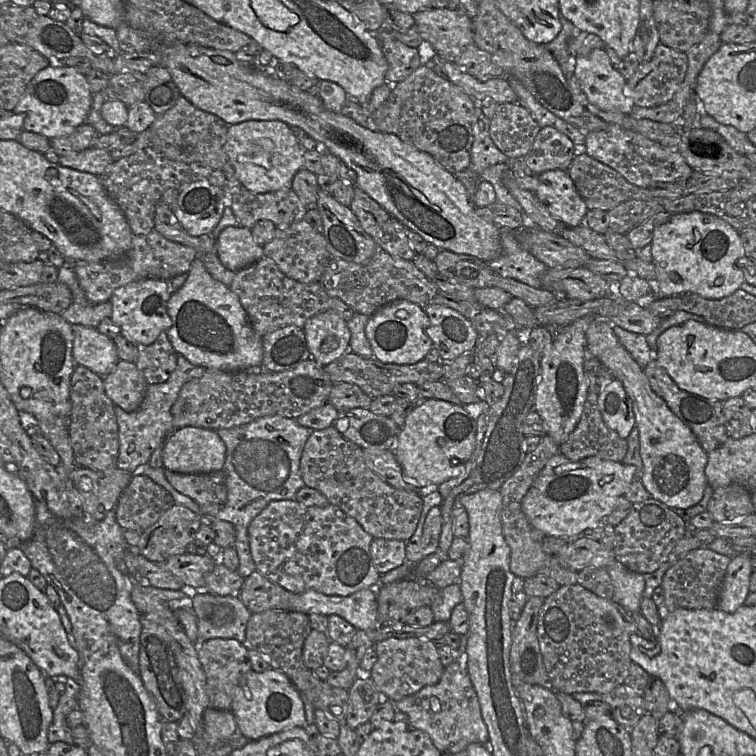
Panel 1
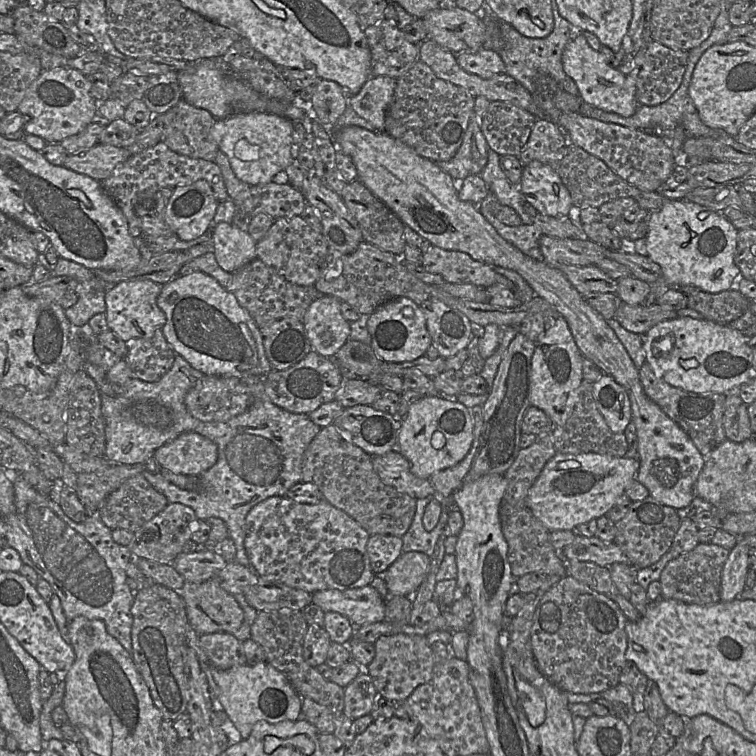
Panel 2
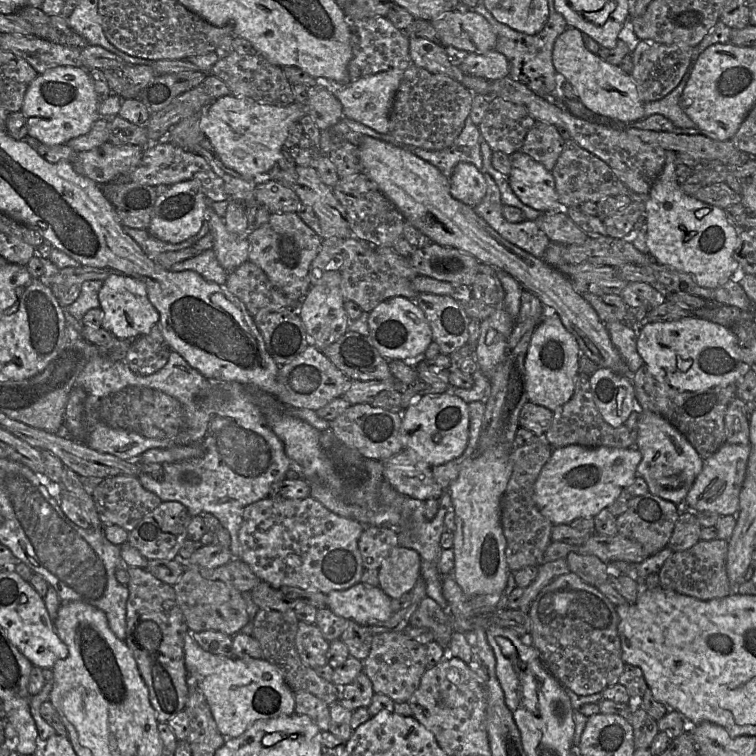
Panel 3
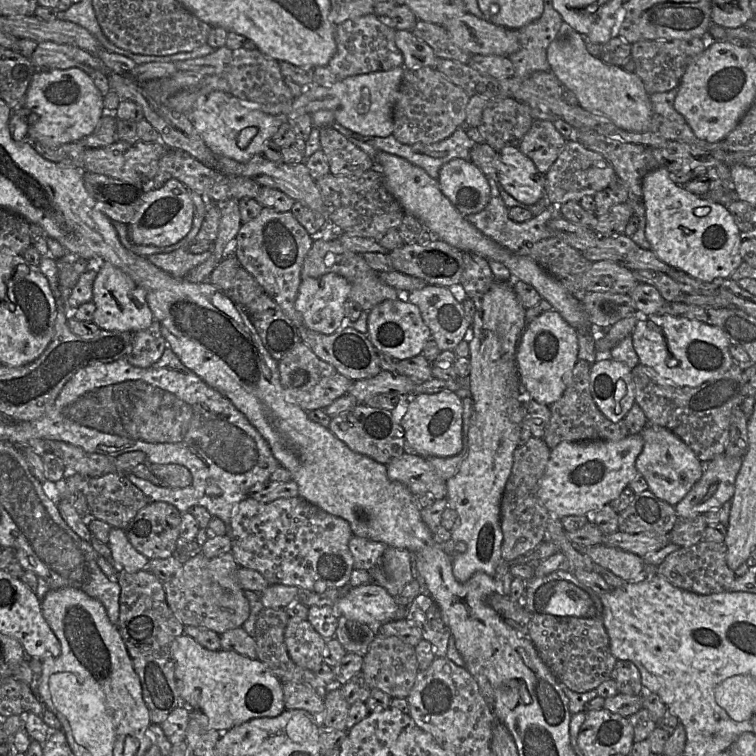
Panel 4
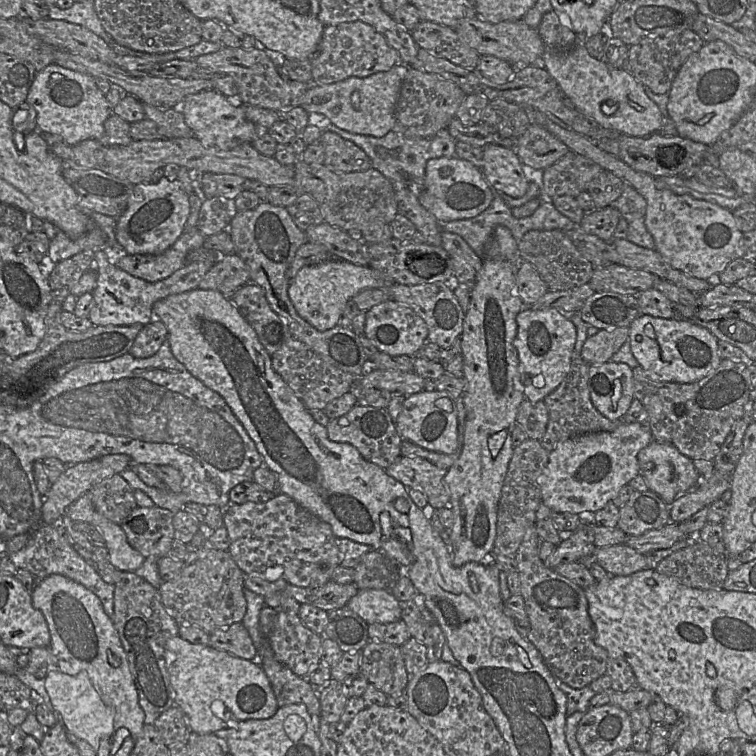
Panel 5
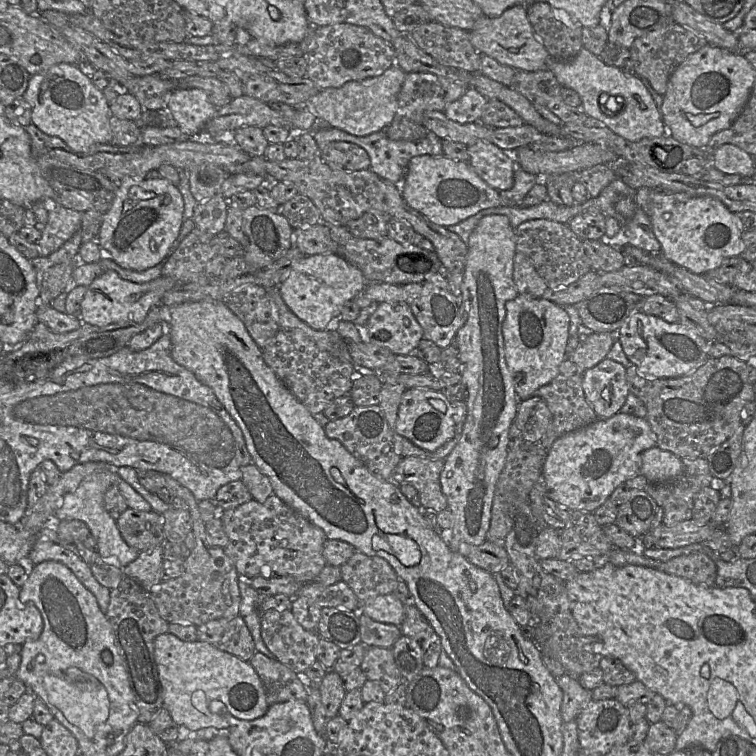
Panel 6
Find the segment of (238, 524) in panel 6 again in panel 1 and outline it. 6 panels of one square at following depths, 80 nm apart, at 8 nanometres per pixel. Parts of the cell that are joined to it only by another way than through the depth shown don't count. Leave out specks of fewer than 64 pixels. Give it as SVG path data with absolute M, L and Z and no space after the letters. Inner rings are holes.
M294 500L271 501L250 523L249 546L256 571L292 593L316 590L347 596L381 586L370 552L374 537L339 507L305 506Z

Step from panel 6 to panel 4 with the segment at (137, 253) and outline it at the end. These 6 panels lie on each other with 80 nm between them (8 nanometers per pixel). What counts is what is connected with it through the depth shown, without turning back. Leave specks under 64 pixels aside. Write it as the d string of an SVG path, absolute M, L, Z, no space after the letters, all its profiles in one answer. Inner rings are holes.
M170 179L159 189L151 189L132 221L128 225L130 240L143 246L167 247L177 244L191 230L195 215L195 205L191 198L191 190L177 179Z

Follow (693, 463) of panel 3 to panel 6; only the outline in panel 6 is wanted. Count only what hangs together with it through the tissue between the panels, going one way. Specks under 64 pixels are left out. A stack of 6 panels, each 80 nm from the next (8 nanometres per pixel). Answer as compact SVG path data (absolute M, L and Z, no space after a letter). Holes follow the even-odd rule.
M654 446L642 452L640 473L649 483L662 483L675 479L683 470L683 461L672 452Z

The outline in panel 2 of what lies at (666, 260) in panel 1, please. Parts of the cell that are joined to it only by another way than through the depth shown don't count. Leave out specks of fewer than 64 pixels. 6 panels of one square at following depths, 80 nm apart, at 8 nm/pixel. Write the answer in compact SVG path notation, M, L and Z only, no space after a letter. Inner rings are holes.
M667 200L659 210L648 216L647 251L648 257L660 265L663 273L661 282L653 283L654 297L658 298L671 287L692 286L711 294L734 289L735 278L741 273L735 264L738 230L722 213L687 201Z

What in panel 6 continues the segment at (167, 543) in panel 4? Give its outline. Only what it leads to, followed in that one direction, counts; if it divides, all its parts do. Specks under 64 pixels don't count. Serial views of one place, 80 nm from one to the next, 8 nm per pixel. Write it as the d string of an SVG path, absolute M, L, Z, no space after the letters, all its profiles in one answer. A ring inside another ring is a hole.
M128 507L116 522L125 542L139 552L163 546L166 541L163 516L153 510L146 512Z

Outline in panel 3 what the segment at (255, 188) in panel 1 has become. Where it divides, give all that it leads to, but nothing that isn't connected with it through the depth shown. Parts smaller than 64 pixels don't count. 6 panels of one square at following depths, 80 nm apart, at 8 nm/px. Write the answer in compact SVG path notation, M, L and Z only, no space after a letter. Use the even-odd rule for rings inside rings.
M229 94L215 99L201 111L200 127L225 166L238 172L245 178L260 180L275 166L278 166L277 162L283 151L290 126L298 122L305 114L306 103L294 101L291 105L279 106Z

